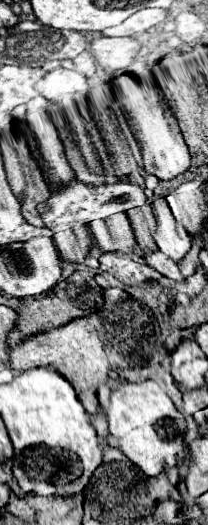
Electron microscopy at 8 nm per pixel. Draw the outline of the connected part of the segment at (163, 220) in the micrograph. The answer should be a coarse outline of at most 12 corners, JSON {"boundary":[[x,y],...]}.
{"boundary":[[154,199],[158,221],[154,241],[176,263],[190,251],[192,239],[182,231],[166,203]]}

